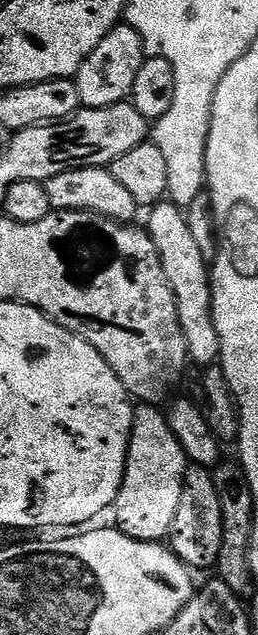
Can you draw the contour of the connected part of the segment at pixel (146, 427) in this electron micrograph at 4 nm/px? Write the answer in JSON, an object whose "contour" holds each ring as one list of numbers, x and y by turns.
{"contour":[[139,405,135,407,131,440,127,450,127,472,123,475,123,484,113,504,115,511,114,526,129,537,146,543,157,543,166,540,171,534,173,517,177,517,177,504,181,502,181,485,185,477,185,469,189,465,186,453,183,452,173,429,167,423,167,416,155,405]]}

